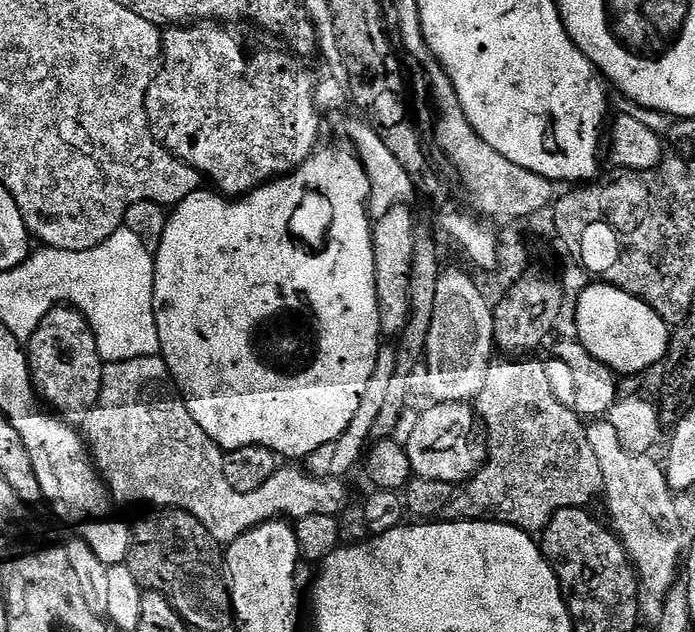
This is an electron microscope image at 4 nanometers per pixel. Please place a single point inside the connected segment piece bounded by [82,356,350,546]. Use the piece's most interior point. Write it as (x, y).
(144, 442)

